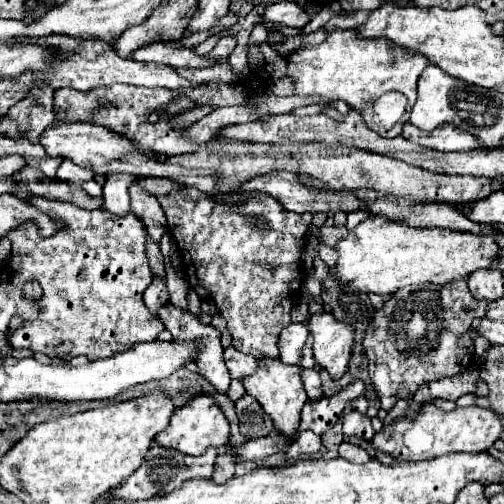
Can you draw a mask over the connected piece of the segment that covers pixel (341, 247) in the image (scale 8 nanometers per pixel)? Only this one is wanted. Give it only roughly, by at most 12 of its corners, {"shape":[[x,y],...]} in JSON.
{"shape":[[369,216],[331,276],[387,296],[445,284],[499,254],[495,236]]}

